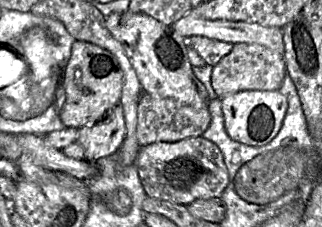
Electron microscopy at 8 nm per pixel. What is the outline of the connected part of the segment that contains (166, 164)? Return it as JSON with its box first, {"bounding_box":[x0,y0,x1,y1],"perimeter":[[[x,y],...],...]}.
{"bounding_box":[136,136,229,207],"perimeter":[[[202,136],[141,147],[136,165],[148,197],[186,207],[199,199],[220,198],[229,184],[222,152]]]}

